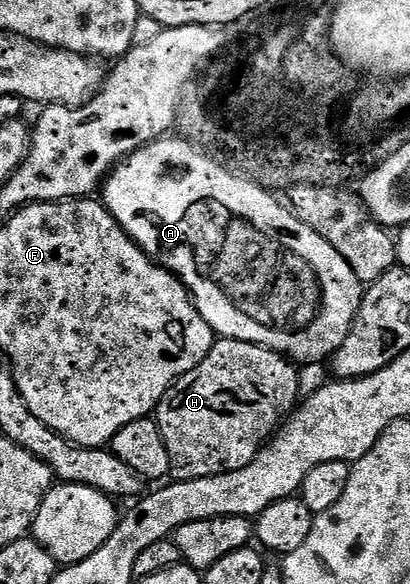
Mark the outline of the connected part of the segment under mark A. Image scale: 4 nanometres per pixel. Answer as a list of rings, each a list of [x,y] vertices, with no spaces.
[[[166,136],[148,142],[124,162],[117,163],[109,171],[109,176],[103,183],[104,190],[103,201],[106,208],[113,213],[113,218],[131,236],[134,244],[140,250],[149,255],[158,266],[165,267],[176,278],[181,279],[181,283],[189,289],[189,297],[192,298],[193,305],[203,316],[203,320],[207,320],[214,335],[254,342],[256,346],[265,346],[268,350],[284,354],[286,358],[297,364],[324,363],[326,360],[332,359],[337,349],[343,344],[347,332],[353,327],[357,310],[361,306],[363,283],[355,276],[351,264],[347,264],[347,260],[343,260],[343,256],[339,256],[339,252],[335,252],[335,248],[331,248],[331,244],[327,244],[327,240],[323,240],[323,236],[319,236],[319,232],[307,228],[307,224],[300,222],[282,199],[281,203],[279,199],[272,198],[265,191],[268,189],[262,183],[253,182],[244,174],[230,170],[228,165],[222,164],[216,157],[210,156],[196,142],[190,142],[188,138]]]

